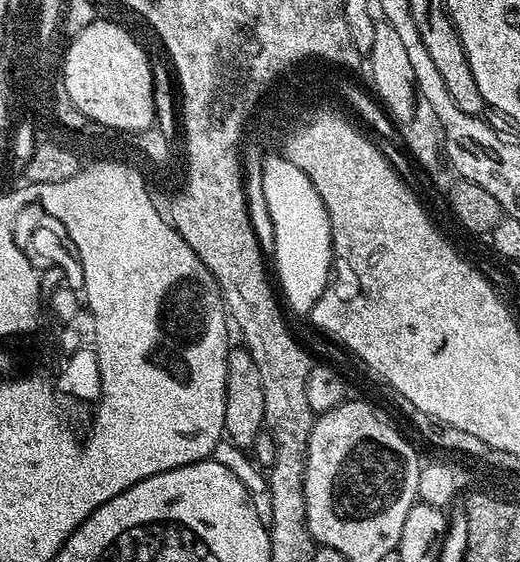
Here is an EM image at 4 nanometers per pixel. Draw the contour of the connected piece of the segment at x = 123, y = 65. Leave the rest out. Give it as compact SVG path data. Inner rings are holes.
M114 19L94 21L84 27L68 41L62 58L64 85L72 103L81 111L87 122L105 125L108 129L121 131L123 134L138 133L155 124L154 88L150 85L152 75L144 75L141 45L135 41L132 33L123 24Z

